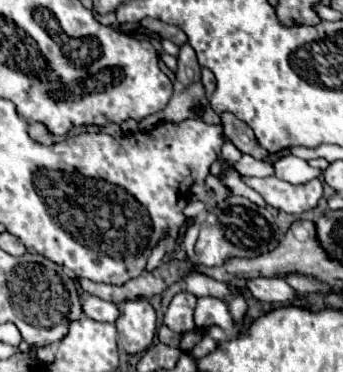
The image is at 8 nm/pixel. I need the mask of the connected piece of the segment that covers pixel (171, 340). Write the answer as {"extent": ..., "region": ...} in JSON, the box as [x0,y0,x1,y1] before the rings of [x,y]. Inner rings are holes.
{"extent":[159,326,179,348],"region":[[[161,326],[161,330],[159,330],[159,340],[163,342],[163,344],[167,344],[167,346],[175,346],[175,348],[179,348],[179,334],[175,334],[175,332],[171,332],[167,326]]]}

